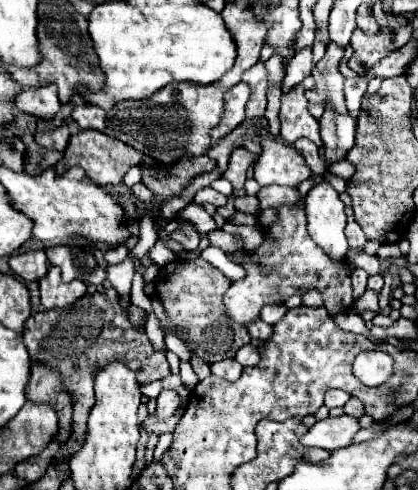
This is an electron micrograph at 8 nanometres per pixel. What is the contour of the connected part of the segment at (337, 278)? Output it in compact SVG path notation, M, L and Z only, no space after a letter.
M283 204L277 208L277 222L263 234L263 244L249 252L243 246L243 238L237 234L227 234L221 230L209 232L209 242L221 248L225 254L241 252L241 266L245 268L245 278L235 280L225 293L224 304L227 314L239 322L247 324L259 318L259 310L263 304L283 304L289 296L293 296L299 288L319 288L323 292L323 306L331 316L351 310L353 304L353 286L347 274L345 264L335 262L327 256L307 234L307 220L303 206Z

